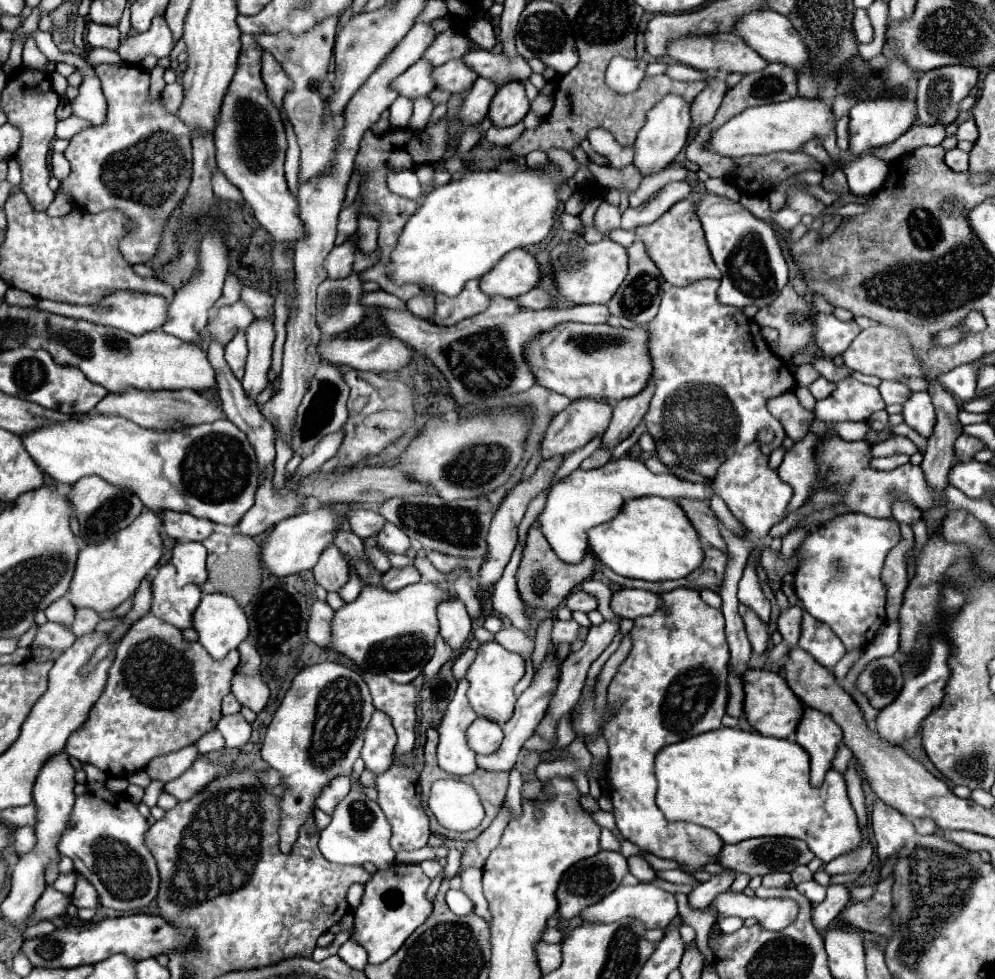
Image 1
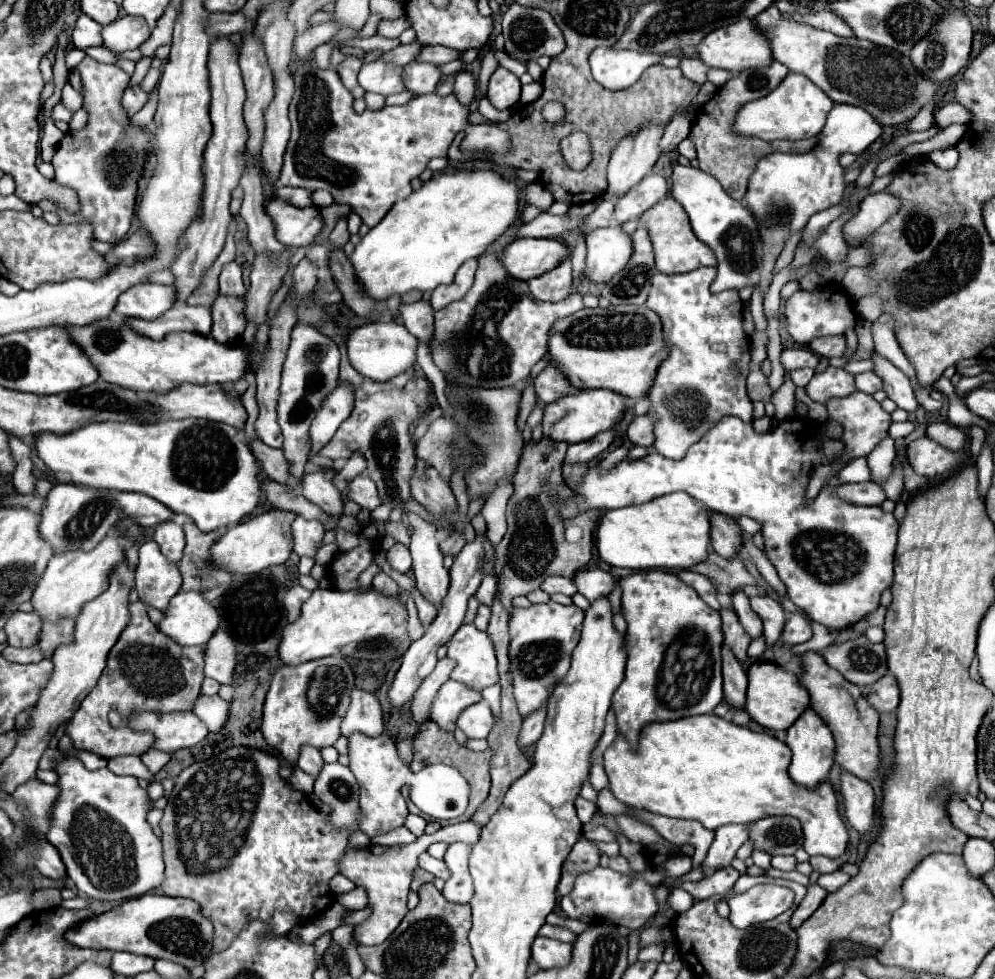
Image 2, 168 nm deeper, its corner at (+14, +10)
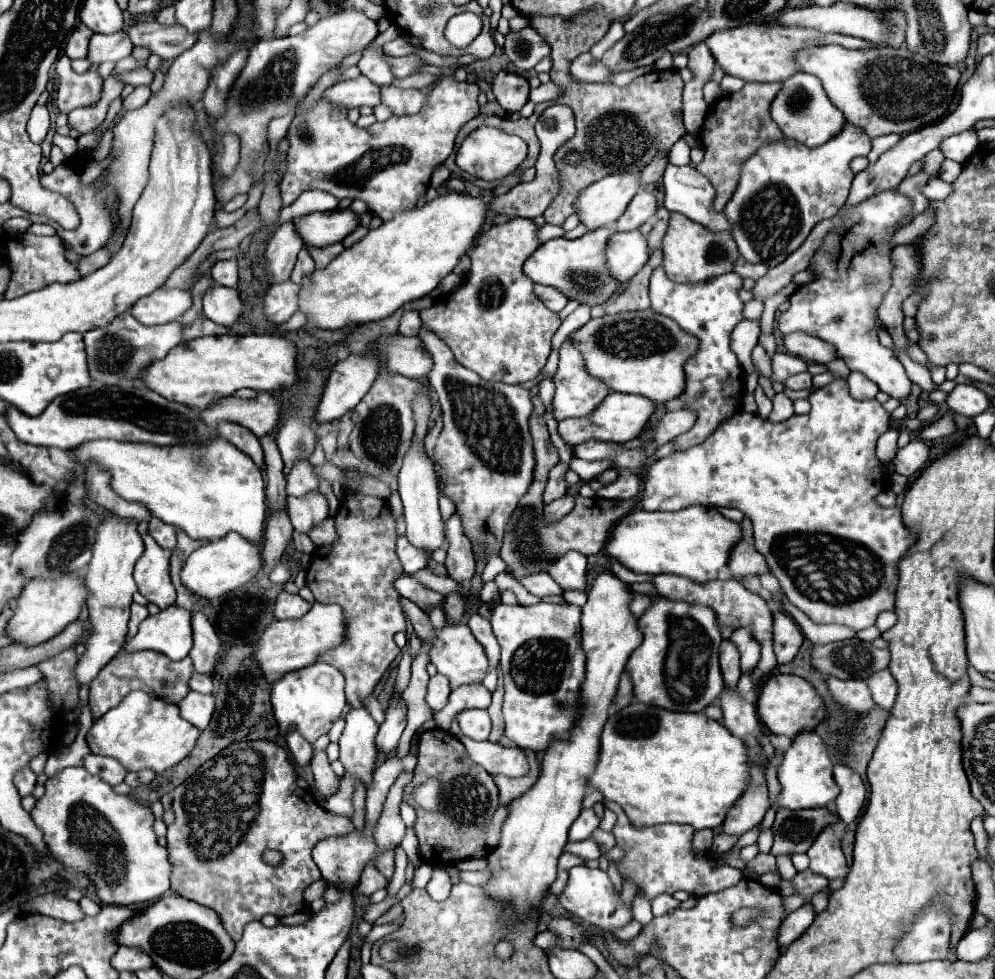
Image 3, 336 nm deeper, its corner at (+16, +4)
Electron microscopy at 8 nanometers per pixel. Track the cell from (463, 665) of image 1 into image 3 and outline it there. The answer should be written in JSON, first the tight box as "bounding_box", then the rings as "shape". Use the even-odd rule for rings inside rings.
{"bounding_box":[426,674,450,710],"shape":[[[436,674],[430,678],[428,682],[428,694],[426,694],[426,702],[432,710],[442,710],[448,702],[448,696],[450,696],[450,684],[448,684],[448,678],[442,676],[442,674]]]}

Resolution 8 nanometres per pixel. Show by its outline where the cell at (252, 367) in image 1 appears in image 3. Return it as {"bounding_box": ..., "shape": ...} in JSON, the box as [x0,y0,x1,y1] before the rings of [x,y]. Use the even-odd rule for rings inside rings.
{"bounding_box":[266,222,304,282],"shape":[[[284,222],[272,236],[266,248],[266,270],[268,270],[268,282],[284,282],[290,278],[290,272],[296,264],[298,252],[304,248],[302,238],[296,232],[294,222]]]}

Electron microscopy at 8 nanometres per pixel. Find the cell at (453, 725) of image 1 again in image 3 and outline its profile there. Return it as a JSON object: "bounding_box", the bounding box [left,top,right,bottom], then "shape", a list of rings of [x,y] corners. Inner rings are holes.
{"bounding_box":[434,684,492,730],"shape":[[[464,684],[452,690],[446,708],[436,712],[434,720],[438,722],[440,728],[448,730],[450,722],[456,718],[458,712],[468,710],[468,708],[488,708],[490,698],[492,698],[492,692],[484,684]]]}

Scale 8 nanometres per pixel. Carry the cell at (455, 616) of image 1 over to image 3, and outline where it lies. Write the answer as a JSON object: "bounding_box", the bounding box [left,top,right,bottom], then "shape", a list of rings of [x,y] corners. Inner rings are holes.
{"bounding_box":[398,442,444,552],"shape":[[[412,442],[408,454],[404,456],[404,464],[398,476],[400,496],[404,502],[404,516],[406,516],[406,536],[412,544],[434,552],[436,548],[444,546],[444,524],[440,520],[438,508],[438,480],[434,474],[434,464],[426,454],[424,442]]]}

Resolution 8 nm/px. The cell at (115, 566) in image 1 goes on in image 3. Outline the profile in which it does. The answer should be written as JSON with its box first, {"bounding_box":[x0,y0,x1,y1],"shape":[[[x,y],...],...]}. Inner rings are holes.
{"bounding_box":[6,576,88,646],"shape":[[[62,576],[60,580],[32,580],[24,586],[22,594],[12,608],[12,618],[8,620],[6,632],[12,644],[38,646],[52,636],[60,634],[72,620],[80,616],[82,604],[88,600],[88,590],[84,588],[84,580],[76,576]]]}

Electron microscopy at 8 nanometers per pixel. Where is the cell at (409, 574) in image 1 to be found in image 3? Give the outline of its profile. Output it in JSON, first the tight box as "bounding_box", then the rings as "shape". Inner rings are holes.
{"bounding_box":[398,536,428,572],"shape":[[[398,536],[398,556],[400,556],[400,562],[404,566],[404,572],[418,572],[422,568],[428,566],[428,552],[424,552],[422,548],[416,548],[408,542],[406,536]]]}

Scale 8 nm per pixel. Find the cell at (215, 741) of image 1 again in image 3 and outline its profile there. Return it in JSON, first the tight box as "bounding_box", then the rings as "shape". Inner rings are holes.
{"bounding_box":[86,690,200,774],"shape":[[[136,690],[130,692],[116,708],[96,718],[86,734],[86,740],[94,754],[120,760],[128,772],[154,770],[156,774],[162,774],[192,752],[198,736],[200,730],[180,716],[178,706]]]}

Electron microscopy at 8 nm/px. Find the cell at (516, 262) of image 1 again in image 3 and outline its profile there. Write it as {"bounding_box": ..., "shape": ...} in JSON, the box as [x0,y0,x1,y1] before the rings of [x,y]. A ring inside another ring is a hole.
{"bounding_box":[524,228,620,306],"shape":[[[600,228],[576,240],[566,240],[566,238],[550,240],[526,260],[524,272],[526,276],[530,276],[532,282],[552,286],[570,300],[578,300],[580,304],[586,304],[586,306],[604,304],[620,288],[620,282],[616,278],[612,282],[612,274],[606,268],[604,248],[612,234],[614,234],[612,228]]]}

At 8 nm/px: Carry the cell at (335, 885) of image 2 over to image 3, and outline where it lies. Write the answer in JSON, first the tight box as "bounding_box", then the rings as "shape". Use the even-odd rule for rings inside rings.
{"bounding_box":[304,880,326,904],"shape":[[[316,880],[316,882],[312,882],[312,884],[304,890],[304,902],[306,902],[306,904],[314,902],[316,898],[320,898],[320,896],[324,894],[324,890],[326,890],[326,882],[324,882],[324,880]]]}

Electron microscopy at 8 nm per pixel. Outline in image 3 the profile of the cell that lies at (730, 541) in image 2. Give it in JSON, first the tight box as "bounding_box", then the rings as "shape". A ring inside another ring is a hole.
{"bounding_box":[728,540,770,580],"shape":[[[742,540],[742,542],[732,550],[728,568],[730,568],[730,572],[734,574],[736,580],[770,572],[770,568],[768,568],[764,556],[762,556],[750,542],[746,542],[746,540]]]}

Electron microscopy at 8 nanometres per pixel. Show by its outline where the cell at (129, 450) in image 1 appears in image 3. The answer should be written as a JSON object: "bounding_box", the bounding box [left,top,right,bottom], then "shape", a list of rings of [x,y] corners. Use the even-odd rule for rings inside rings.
{"bounding_box":[72,438,266,544],"shape":[[[214,438],[202,446],[198,444],[184,444],[184,446],[150,446],[150,444],[134,444],[134,442],[116,442],[116,440],[94,440],[94,442],[88,442],[88,444],[82,444],[80,448],[72,450],[72,460],[74,462],[80,462],[82,466],[88,466],[90,462],[98,462],[100,466],[106,466],[112,474],[112,488],[116,488],[116,492],[124,498],[124,500],[130,500],[130,502],[140,502],[148,508],[148,512],[156,518],[160,518],[162,522],[166,524],[172,524],[176,528],[182,528],[192,540],[220,540],[224,538],[228,532],[238,532],[242,538],[246,538],[248,542],[256,542],[260,544],[262,542],[262,528],[264,528],[264,522],[266,522],[266,504],[264,504],[264,478],[262,478],[262,472],[260,468],[252,462],[250,456],[244,456],[244,452],[240,452],[238,448],[232,448],[232,444],[228,444],[226,440],[222,438]]]}

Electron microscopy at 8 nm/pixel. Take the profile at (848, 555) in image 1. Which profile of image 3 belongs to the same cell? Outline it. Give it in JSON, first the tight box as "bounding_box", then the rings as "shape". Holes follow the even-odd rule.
{"bounding_box":[640,378,916,630],"shape":[[[842,378],[812,392],[810,404],[812,404],[812,410],[808,414],[802,414],[802,416],[794,414],[786,422],[780,422],[780,424],[770,424],[768,420],[762,420],[750,412],[734,414],[730,420],[720,424],[716,428],[716,432],[712,432],[702,444],[696,444],[684,452],[674,452],[666,458],[654,462],[652,466],[648,466],[640,504],[644,510],[670,510],[670,512],[688,508],[692,504],[716,506],[716,508],[726,506],[726,508],[742,510],[746,516],[750,516],[750,520],[754,524],[754,546],[766,556],[766,562],[768,562],[772,574],[780,580],[786,598],[796,608],[800,608],[816,624],[844,624],[854,630],[864,630],[864,628],[874,626],[880,612],[894,610],[894,596],[896,596],[896,586],[898,586],[898,562],[900,562],[900,556],[904,556],[908,552],[908,548],[916,542],[916,536],[902,522],[900,508],[884,508],[884,506],[876,504],[876,496],[887,487],[886,476],[888,475],[882,472],[881,463],[876,458],[874,448],[876,448],[878,436],[884,430],[888,430],[890,414],[884,410],[884,406],[876,398],[862,400],[862,402],[854,400],[848,392],[846,380],[842,380]]]}

